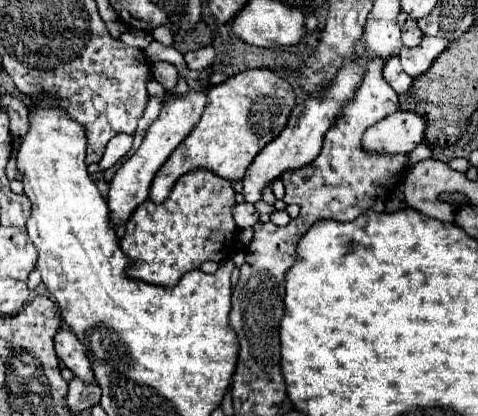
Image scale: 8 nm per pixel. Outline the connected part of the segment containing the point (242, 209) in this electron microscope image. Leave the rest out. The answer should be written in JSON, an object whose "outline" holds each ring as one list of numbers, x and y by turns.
{"outline":[[238,203,234,207,234,221,240,225,240,229,246,229,246,227,252,227,254,223,260,221,260,213,256,211,254,203]]}

